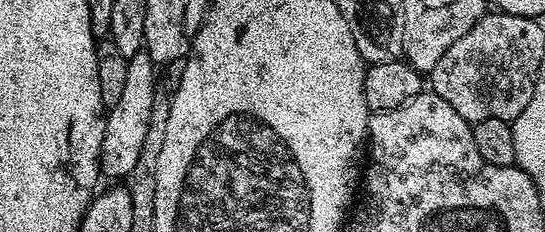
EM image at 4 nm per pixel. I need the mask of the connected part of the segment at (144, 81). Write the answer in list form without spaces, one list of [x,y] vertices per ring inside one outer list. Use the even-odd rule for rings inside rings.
[[[142,51],[128,58],[123,95],[112,101],[105,113],[101,171],[106,178],[109,176],[117,177],[113,179],[125,179],[128,178],[131,171],[135,171],[135,162],[139,159],[143,139],[147,136],[147,123],[151,123],[151,107],[159,91],[157,73],[159,77],[159,67],[151,59],[149,52]]]

